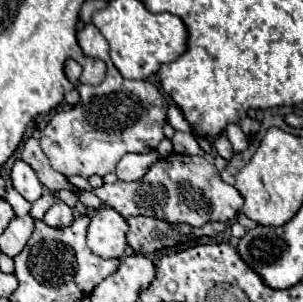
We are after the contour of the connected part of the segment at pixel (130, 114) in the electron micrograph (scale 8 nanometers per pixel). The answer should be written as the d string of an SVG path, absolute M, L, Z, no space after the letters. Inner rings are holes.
M84 25L78 31L78 43L84 49L88 57L100 57L108 65L106 79L100 85L80 85L80 99L84 103L74 105L68 111L58 111L50 123L40 131L40 145L42 151L48 155L50 165L70 177L90 177L106 173L112 173L126 153L150 153L158 147L158 143L164 139L162 127L166 123L166 109L168 101L158 91L156 85L150 81L138 81L138 79L126 79L120 75L120 71L112 65L108 57L108 43L102 37L102 33L92 25ZM94 87L94 89L84 89Z

